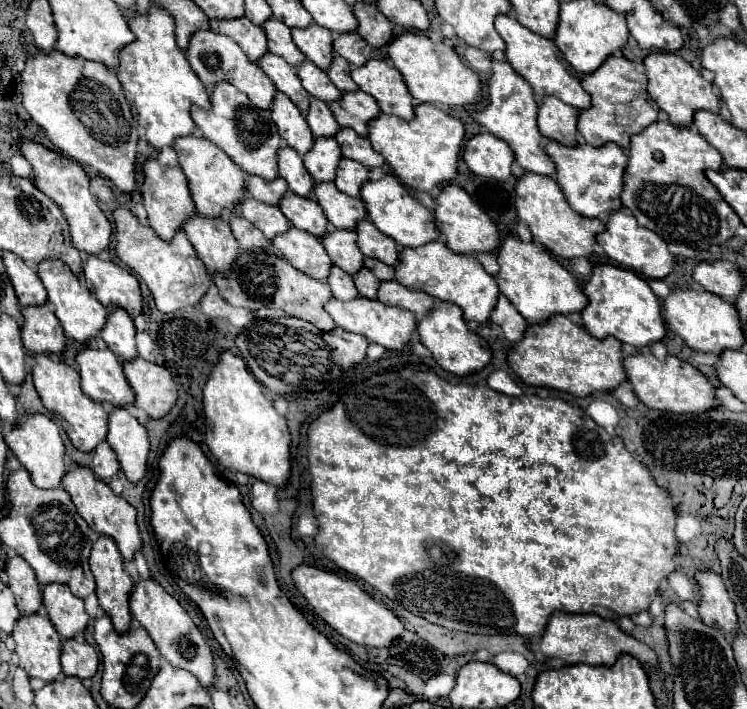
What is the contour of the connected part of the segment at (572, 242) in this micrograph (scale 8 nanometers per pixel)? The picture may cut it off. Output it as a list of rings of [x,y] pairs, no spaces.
[[[526,172],[524,178],[516,182],[516,210],[520,220],[530,228],[534,240],[554,252],[560,258],[574,260],[574,258],[588,258],[594,254],[596,236],[606,230],[602,220],[584,218],[582,214],[574,212],[564,198],[558,182],[548,176],[538,176]]]

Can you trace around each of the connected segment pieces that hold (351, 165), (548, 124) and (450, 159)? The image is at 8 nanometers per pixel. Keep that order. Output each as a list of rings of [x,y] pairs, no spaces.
[[[342,158],[340,166],[338,166],[338,172],[336,172],[334,184],[338,186],[340,192],[346,192],[348,196],[356,198],[362,182],[366,182],[366,178],[370,178],[370,172],[368,172],[366,166],[358,164],[354,160]]]
[[[546,96],[542,100],[540,112],[538,112],[538,128],[540,132],[564,146],[576,146],[578,144],[578,110],[572,106],[566,106],[562,100],[554,96]]]
[[[418,104],[416,116],[410,122],[396,118],[396,116],[380,114],[376,120],[370,122],[370,136],[368,138],[374,146],[374,150],[386,158],[386,162],[392,166],[394,174],[408,188],[414,188],[418,192],[430,192],[434,186],[450,184],[458,176],[458,160],[460,160],[462,142],[464,142],[464,124],[434,104]]]

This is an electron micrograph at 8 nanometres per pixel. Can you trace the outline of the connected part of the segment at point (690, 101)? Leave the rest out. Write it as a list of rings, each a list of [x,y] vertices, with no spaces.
[[[650,52],[644,58],[646,66],[646,76],[648,76],[648,94],[654,98],[654,102],[664,110],[670,118],[670,122],[676,128],[690,128],[694,114],[698,110],[708,110],[718,114],[720,112],[720,94],[714,88],[712,82],[704,80],[700,70],[692,68],[686,60],[682,60],[678,54],[670,52]]]

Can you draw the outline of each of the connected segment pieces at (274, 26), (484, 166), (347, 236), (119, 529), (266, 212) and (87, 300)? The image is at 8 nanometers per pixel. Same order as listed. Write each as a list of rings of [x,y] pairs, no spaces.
[[[270,18],[262,28],[268,38],[268,52],[282,56],[292,66],[300,66],[306,60],[306,56],[294,46],[290,28],[286,24],[278,22],[276,18]]]
[[[486,132],[468,140],[464,148],[464,162],[478,176],[506,182],[512,178],[510,166],[514,162],[514,152],[504,140]]]
[[[330,230],[324,238],[322,244],[332,258],[336,266],[346,270],[350,276],[358,274],[358,270],[364,266],[364,254],[354,246],[358,236],[348,230]]]
[[[78,466],[78,468],[70,468],[70,472],[62,478],[62,488],[70,494],[72,502],[78,508],[78,514],[88,522],[88,526],[96,532],[96,534],[104,534],[110,536],[122,558],[128,562],[134,558],[134,554],[138,554],[142,550],[142,536],[138,532],[138,524],[136,524],[136,510],[134,506],[130,506],[122,496],[116,496],[100,478],[96,478],[88,468]]]
[[[246,198],[238,206],[238,212],[248,222],[252,222],[256,228],[260,228],[264,232],[264,236],[270,240],[292,228],[290,220],[282,214],[282,210],[278,206],[266,206],[266,204],[252,200],[252,198]]]
[[[44,260],[38,264],[38,276],[48,292],[48,302],[52,304],[54,314],[58,316],[64,332],[68,338],[84,344],[96,338],[96,334],[104,328],[106,318],[108,318],[108,310],[94,298],[94,294],[90,294],[86,290],[86,286],[82,286],[82,280],[76,278],[70,268],[60,262],[60,260]]]

